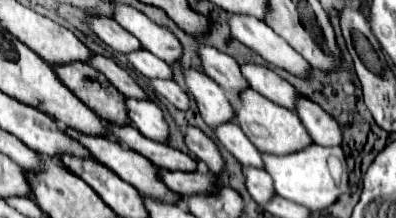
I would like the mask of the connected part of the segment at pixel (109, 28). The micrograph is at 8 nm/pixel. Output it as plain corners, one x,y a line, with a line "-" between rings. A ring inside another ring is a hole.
91,17
89,27
93,29
93,33
103,39
109,47
113,47
119,53
131,53
131,51
139,51
143,49
137,41
137,37
131,37
131,33
127,33
127,29
123,29
119,23
115,23
113,19
107,17

